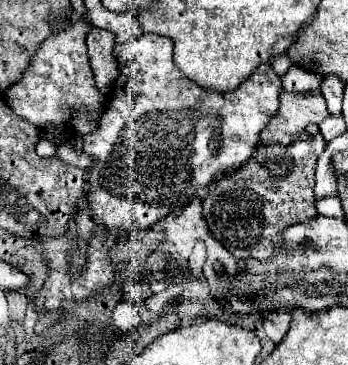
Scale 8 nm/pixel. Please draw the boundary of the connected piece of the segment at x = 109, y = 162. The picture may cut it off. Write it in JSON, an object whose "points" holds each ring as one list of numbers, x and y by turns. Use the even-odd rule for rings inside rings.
{"points":[[145,33,137,39,137,45,115,45,113,47,113,55,117,57,119,61,119,69,121,70,121,81,115,85,113,93,111,93,111,99,107,99,107,105,105,105,105,113,101,117,101,127,95,131,95,133,89,133,83,137,85,145,83,145,83,151,93,155,95,159,95,165,89,169,89,207,91,207,91,215,97,223,105,225,115,237,125,231,125,229,149,229,151,225,155,225,159,219,167,217,169,213,175,213,177,207,185,207,189,205,191,197,197,193,197,187,205,187,209,185,209,181,213,181,217,175,221,173,227,173,227,171,233,171,237,167,241,167,255,151,257,143,259,143,259,133,261,129,273,119,273,115,277,113,279,109,279,91,281,91,281,79,277,77,277,73,271,69,271,65,259,65,237,89,233,91,215,91,215,89,205,89,197,83,193,83,191,79,187,79,177,67,175,67,175,61,173,61,173,41,169,37,159,37,155,33]]}

